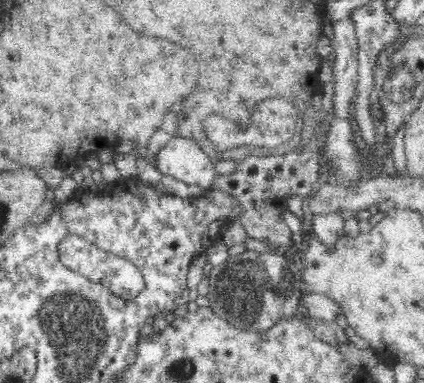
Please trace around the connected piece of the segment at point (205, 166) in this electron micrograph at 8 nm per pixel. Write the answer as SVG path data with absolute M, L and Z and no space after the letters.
M173 136L156 154L156 168L186 184L208 190L218 175L212 160L192 139Z

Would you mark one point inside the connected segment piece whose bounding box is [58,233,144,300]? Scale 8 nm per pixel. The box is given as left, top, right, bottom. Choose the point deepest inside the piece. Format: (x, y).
(115, 274)

